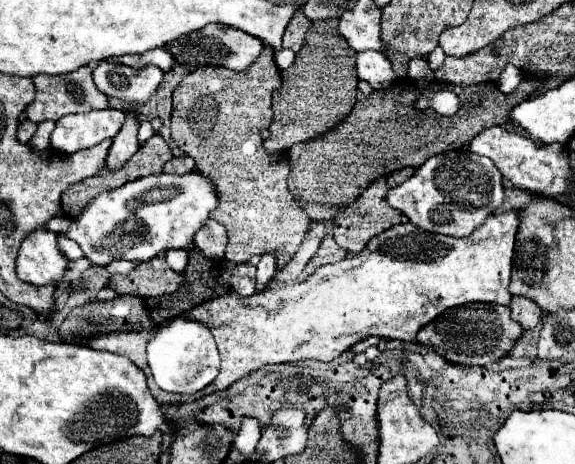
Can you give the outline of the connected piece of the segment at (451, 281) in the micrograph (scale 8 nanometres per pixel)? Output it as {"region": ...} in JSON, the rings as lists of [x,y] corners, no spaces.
{"region":[[[508,211],[490,215],[468,237],[446,237],[428,233],[414,223],[400,223],[374,235],[354,257],[318,267],[302,283],[272,283],[252,297],[240,297],[234,291],[208,299],[184,313],[184,319],[204,323],[220,349],[222,369],[218,377],[196,395],[164,393],[156,387],[148,363],[148,331],[100,333],[84,339],[90,349],[126,355],[146,375],[152,397],[158,405],[182,405],[204,395],[224,391],[250,373],[276,363],[294,361],[332,361],[358,341],[376,335],[382,339],[414,341],[416,333],[434,317],[462,303],[498,303],[508,305],[514,237],[518,231],[518,213]]]}

